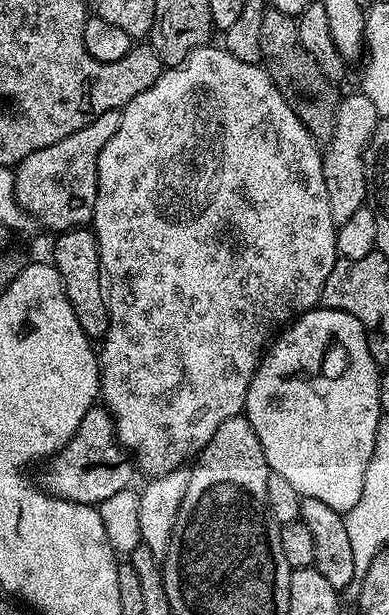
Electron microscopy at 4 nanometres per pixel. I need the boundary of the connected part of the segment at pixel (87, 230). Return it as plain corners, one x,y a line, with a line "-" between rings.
89,226
74,227
71,231
61,232
55,239
58,240
54,243
52,265
60,273
66,290
66,299
72,305
72,313
76,313
80,329
84,329
84,333
91,341
101,340
108,333
110,314
106,304
100,249
94,232

